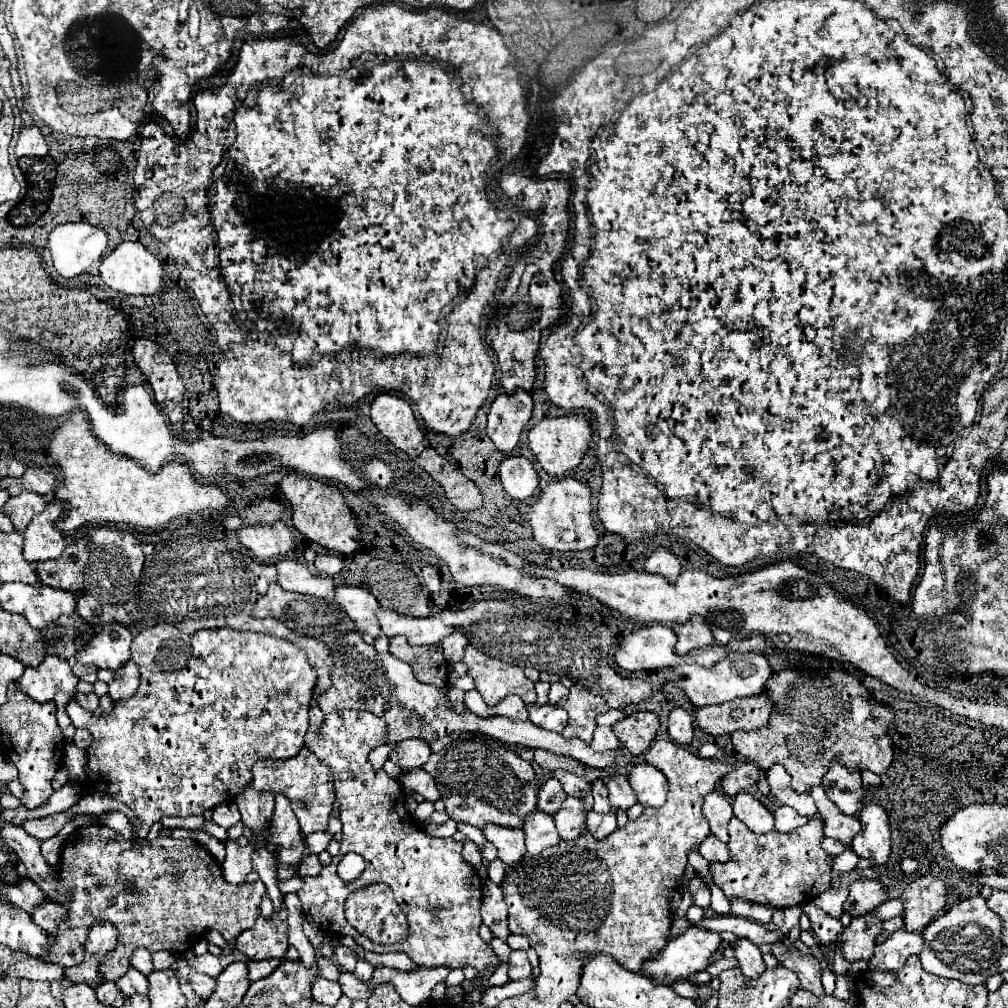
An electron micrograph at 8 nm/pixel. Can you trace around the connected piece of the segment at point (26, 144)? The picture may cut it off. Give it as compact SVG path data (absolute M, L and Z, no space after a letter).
M36 125L30 127L22 127L18 133L18 141L16 141L16 149L14 153L18 157L26 155L26 157L42 157L48 153L48 145L40 133L40 129Z

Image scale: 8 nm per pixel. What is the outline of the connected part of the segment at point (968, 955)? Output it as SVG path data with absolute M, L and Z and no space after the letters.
M968 897L922 931L926 943L920 953L922 967L928 969L928 973L958 979L962 983L986 983L988 977L1000 971L998 961L1004 949L1002 929L1004 923L1000 921L1000 915L986 905L984 897Z

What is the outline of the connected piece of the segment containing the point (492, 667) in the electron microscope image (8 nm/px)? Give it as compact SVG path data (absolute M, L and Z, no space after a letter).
M472 645L466 647L462 663L466 665L466 673L474 679L476 691L490 707L496 707L510 693L522 697L526 705L536 701L534 683L526 679L520 665L490 657Z

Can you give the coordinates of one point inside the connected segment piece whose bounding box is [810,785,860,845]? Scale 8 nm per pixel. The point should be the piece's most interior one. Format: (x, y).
(836, 824)

